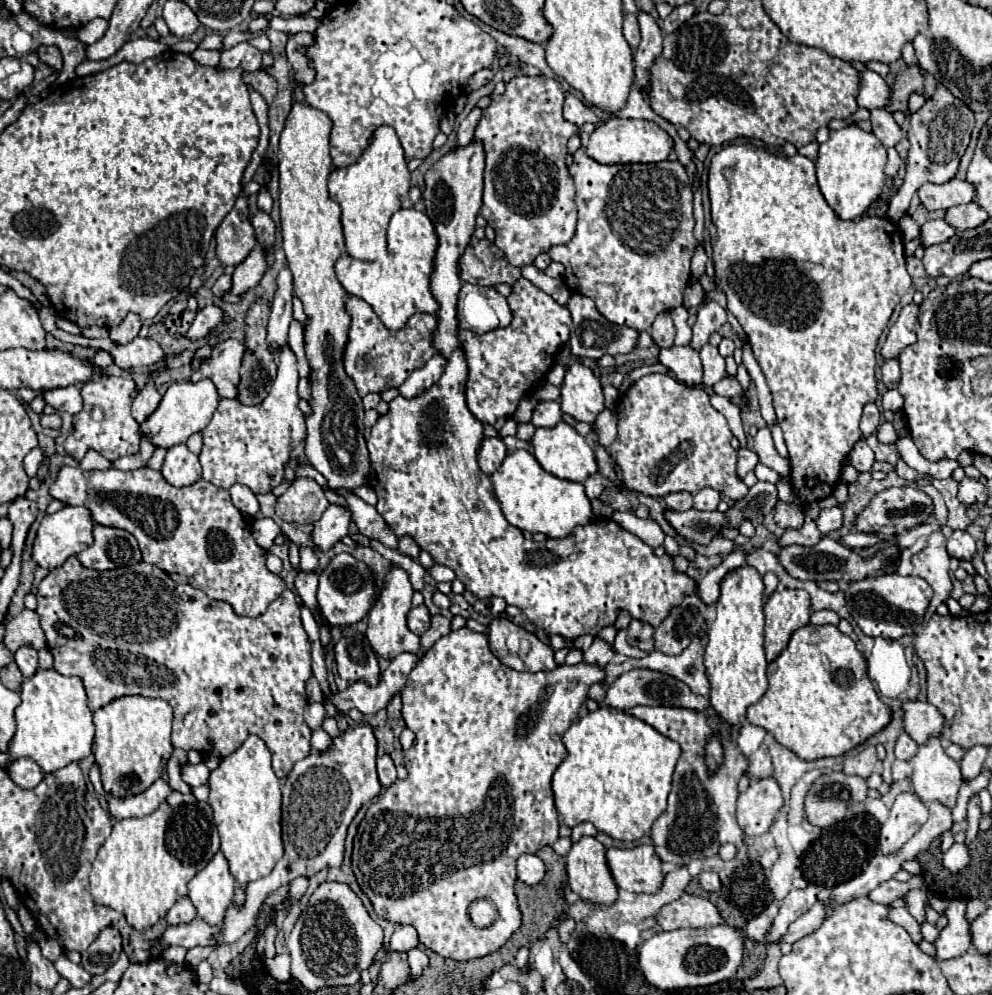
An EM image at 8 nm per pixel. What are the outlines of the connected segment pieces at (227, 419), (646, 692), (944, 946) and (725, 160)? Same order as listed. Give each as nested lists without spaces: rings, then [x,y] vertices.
[[[287,343],[279,349],[279,373],[273,389],[261,405],[245,407],[235,399],[219,401],[211,423],[203,429],[203,451],[199,461],[205,481],[223,489],[241,483],[247,485],[253,493],[269,493],[283,481],[285,463],[291,449],[307,435],[305,415],[299,409],[297,383],[297,357]]]
[[[631,669],[631,671],[623,673],[621,677],[617,677],[607,689],[605,705],[613,707],[613,709],[621,709],[621,711],[627,711],[637,705],[669,705],[669,707],[689,707],[689,709],[697,709],[703,713],[707,711],[705,697],[691,693],[691,689],[685,683],[681,683],[669,675],[651,671],[651,669]]]
[[[953,899],[945,911],[949,923],[947,927],[939,933],[937,941],[933,943],[937,949],[937,959],[953,959],[961,957],[967,953],[971,945],[971,933],[969,933],[969,923],[965,921],[965,901],[963,899]]]
[[[729,145],[721,149],[713,159],[709,167],[709,197],[711,197],[711,215],[713,215],[713,229],[711,229],[711,245],[713,245],[713,261],[715,261],[715,275],[721,281],[721,289],[727,295],[727,309],[737,317],[743,331],[749,337],[749,343],[753,347],[753,355],[767,379],[767,385],[773,395],[773,407],[777,413],[777,421],[785,435],[785,445],[789,451],[791,461],[791,489],[795,495],[795,503],[777,501],[775,505],[775,523],[781,529],[799,529],[805,521],[805,509],[825,499],[833,493],[835,485],[841,479],[843,471],[843,459],[847,459],[849,451],[857,441],[861,441],[861,413],[865,403],[871,403],[877,399],[877,381],[875,381],[875,347],[877,339],[883,333],[885,325],[889,323],[889,317],[895,309],[895,305],[901,301],[901,297],[911,287],[911,275],[905,269],[905,253],[903,253],[903,241],[901,241],[901,229],[895,221],[889,217],[877,217],[877,215],[863,215],[857,221],[843,221],[837,217],[837,213],[827,205],[823,199],[817,177],[815,177],[815,163],[803,155],[785,157],[779,151],[773,149],[749,149],[749,145]]]

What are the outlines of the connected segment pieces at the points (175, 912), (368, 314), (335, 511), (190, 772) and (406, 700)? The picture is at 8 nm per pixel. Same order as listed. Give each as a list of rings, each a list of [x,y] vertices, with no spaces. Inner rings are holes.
[[[181,897],[167,913],[167,923],[169,925],[177,925],[177,923],[187,923],[193,921],[197,917],[197,909],[195,905],[189,901],[189,897]]]
[[[357,297],[345,299],[345,311],[351,317],[351,325],[343,353],[343,367],[347,375],[353,379],[359,397],[365,397],[367,393],[383,393],[391,387],[399,387],[415,369],[421,369],[421,365],[425,365],[425,361],[429,361],[435,355],[431,343],[433,331],[437,327],[435,315],[415,313],[399,331],[389,331],[381,323],[381,319],[373,313],[373,309]]]
[[[329,505],[327,511],[321,515],[321,519],[313,527],[313,541],[319,549],[333,547],[339,539],[343,539],[349,533],[351,523],[351,509],[341,505]]]
[[[197,763],[197,765],[181,765],[181,777],[189,787],[201,787],[207,783],[209,777],[209,769],[205,767],[205,763]]]
[[[463,627],[459,631],[451,631],[449,635],[441,637],[419,659],[417,667],[411,671],[409,681],[407,681],[403,695],[401,695],[403,697],[401,717],[407,723],[407,727],[411,731],[415,731],[415,735],[417,735],[417,743],[405,751],[405,767],[407,767],[409,775],[403,781],[395,781],[391,787],[385,789],[385,793],[375,803],[369,805],[365,819],[357,827],[357,835],[355,835],[355,843],[353,843],[353,873],[357,877],[359,887],[369,897],[369,901],[371,901],[371,905],[379,917],[383,917],[395,925],[401,923],[401,925],[415,927],[419,933],[419,941],[425,947],[429,947],[431,951],[435,951],[443,957],[451,957],[457,961],[485,957],[485,955],[489,955],[489,953],[493,953],[505,945],[505,941],[521,927],[521,911],[519,911],[517,895],[515,895],[515,881],[517,881],[515,863],[517,863],[517,859],[525,853],[535,855],[541,847],[553,845],[559,839],[559,819],[557,819],[557,809],[553,803],[551,775],[557,769],[557,765],[565,759],[565,747],[561,743],[561,735],[569,729],[573,717],[577,715],[577,709],[581,707],[581,703],[587,697],[589,687],[597,681],[603,681],[603,679],[605,679],[605,671],[599,669],[597,665],[587,665],[587,663],[579,663],[573,667],[559,665],[549,673],[519,673],[515,669],[505,667],[491,653],[485,633],[467,631],[467,627]],[[479,897],[493,901],[497,905],[497,911],[499,911],[499,917],[495,919],[495,923],[485,927],[485,929],[475,927],[467,915],[467,907],[471,905],[471,901],[479,899]]]

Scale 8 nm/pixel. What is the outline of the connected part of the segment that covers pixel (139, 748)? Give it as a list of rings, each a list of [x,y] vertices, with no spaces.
[[[125,695],[113,699],[93,713],[93,723],[97,727],[93,755],[95,763],[99,765],[105,793],[115,797],[131,797],[143,793],[165,773],[167,761],[173,755],[171,721],[173,707],[167,701],[141,695]]]

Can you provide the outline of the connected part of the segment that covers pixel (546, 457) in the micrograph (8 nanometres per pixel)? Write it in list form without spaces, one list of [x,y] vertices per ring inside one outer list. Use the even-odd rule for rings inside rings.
[[[563,421],[557,423],[551,429],[543,429],[543,427],[535,429],[535,435],[531,439],[531,445],[533,445],[533,455],[539,461],[539,465],[547,473],[551,473],[551,475],[555,475],[559,479],[583,483],[589,475],[597,473],[597,463],[595,463],[593,449],[585,441],[585,437],[575,431],[575,427],[571,427],[571,425],[563,423]]]

